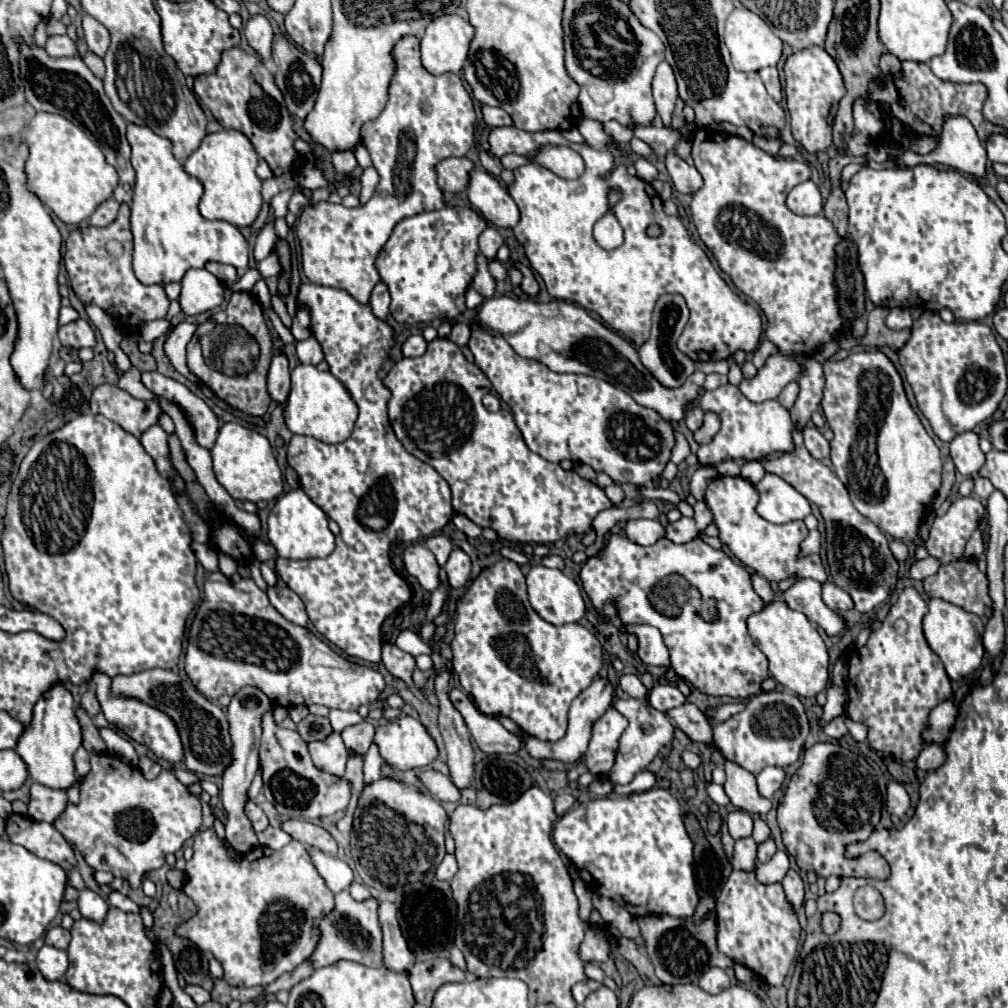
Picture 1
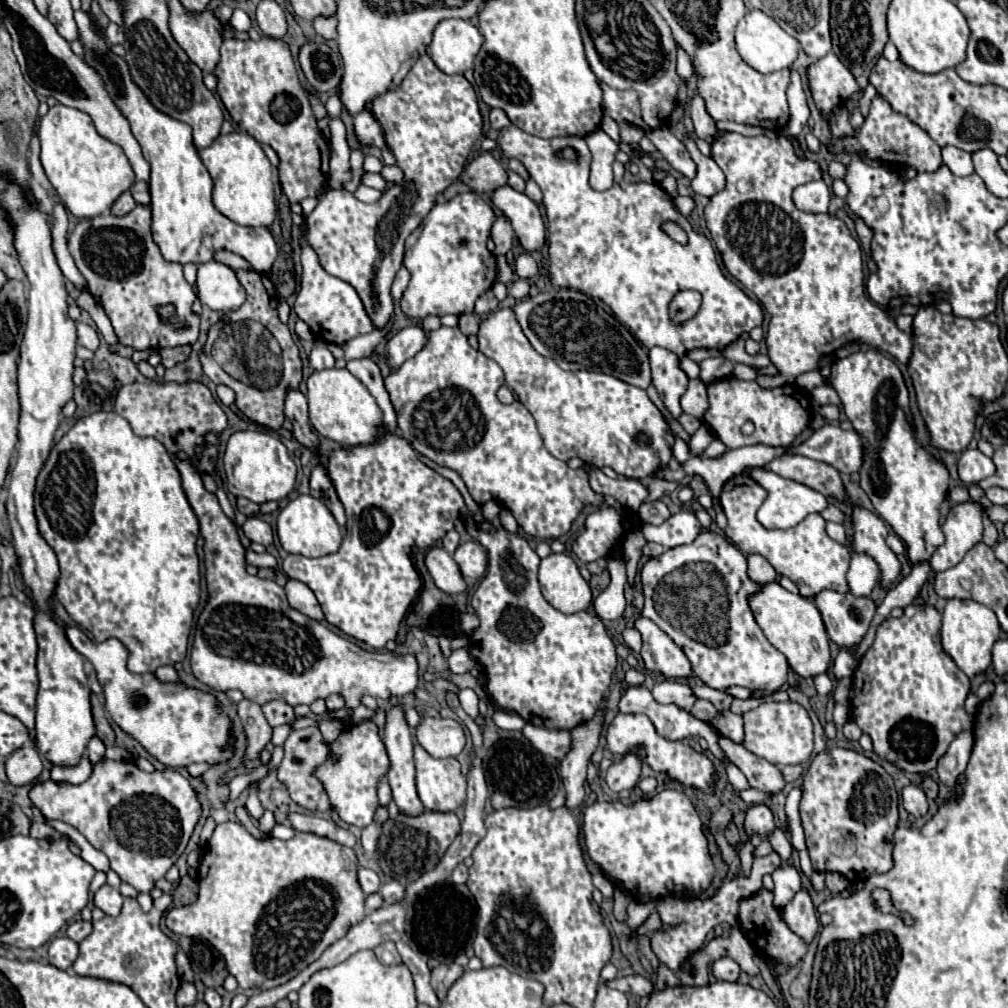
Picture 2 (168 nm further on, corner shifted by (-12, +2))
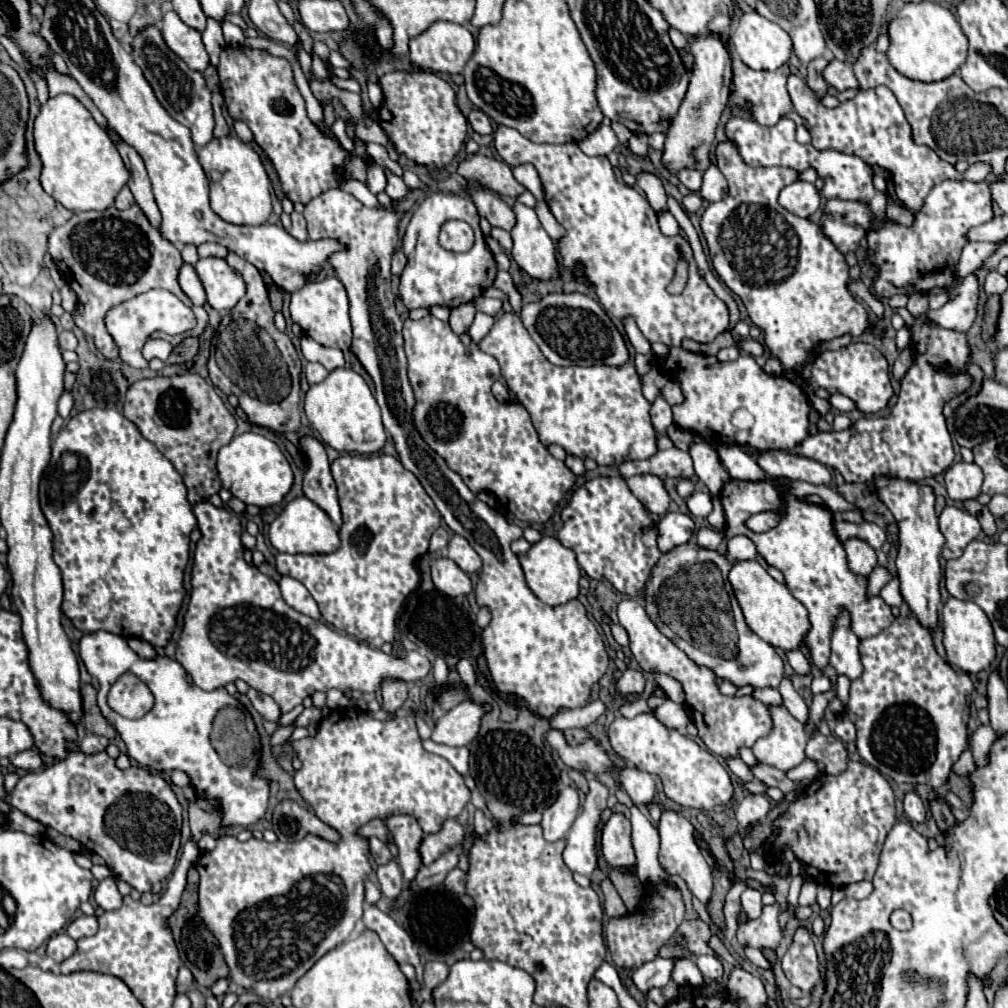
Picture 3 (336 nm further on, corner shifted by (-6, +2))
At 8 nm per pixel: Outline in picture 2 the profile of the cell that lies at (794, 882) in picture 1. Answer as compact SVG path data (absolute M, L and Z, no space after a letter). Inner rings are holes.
M802 888L792 898L792 902L784 906L784 920L792 928L792 932L802 936L804 942L810 944L810 940L814 938L814 934L818 930L818 916L816 916L816 910L814 910L808 890Z

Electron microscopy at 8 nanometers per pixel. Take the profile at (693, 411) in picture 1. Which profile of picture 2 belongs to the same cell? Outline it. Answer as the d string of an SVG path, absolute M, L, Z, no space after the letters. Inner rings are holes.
M690 380L690 386L686 390L686 394L680 400L682 410L694 418L704 418L706 410L708 410L708 392L706 392L706 384L700 380Z

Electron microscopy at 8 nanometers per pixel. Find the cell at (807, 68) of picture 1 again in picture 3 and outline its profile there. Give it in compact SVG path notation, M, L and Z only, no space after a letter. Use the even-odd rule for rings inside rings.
M832 60L824 70L824 80L838 92L846 88L858 88L858 80L852 72L852 66L844 60Z

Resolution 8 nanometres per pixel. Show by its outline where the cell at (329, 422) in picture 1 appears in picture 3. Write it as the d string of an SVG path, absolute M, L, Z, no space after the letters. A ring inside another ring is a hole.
M336 368L320 384L310 386L304 398L304 410L312 428L320 434L322 442L338 452L374 454L384 448L386 432L380 418L380 408L368 384L354 370Z

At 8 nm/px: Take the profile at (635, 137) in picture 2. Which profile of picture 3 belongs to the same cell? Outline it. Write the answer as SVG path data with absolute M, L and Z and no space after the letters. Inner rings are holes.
M600 124L600 126L596 128L596 132L590 134L588 138L584 138L578 146L580 146L580 150L582 150L586 156L588 156L590 152L592 152L592 156L608 156L610 152L616 150L618 138L616 138L616 134L612 132L610 126Z

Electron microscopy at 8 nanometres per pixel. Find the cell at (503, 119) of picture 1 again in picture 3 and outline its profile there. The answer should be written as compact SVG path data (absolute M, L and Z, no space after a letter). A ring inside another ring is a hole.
M472 110L468 114L468 122L474 128L474 132L478 134L492 134L492 126L490 126L490 118L482 112L482 110Z

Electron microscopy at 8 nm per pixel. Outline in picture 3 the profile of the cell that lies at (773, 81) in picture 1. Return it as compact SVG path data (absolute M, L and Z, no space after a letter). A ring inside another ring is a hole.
M798 76L788 78L788 92L794 102L794 110L810 124L812 146L818 150L838 148L840 152L860 156L868 166L880 166L890 172L894 192L898 200L910 208L910 212L918 212L924 206L928 192L944 182L944 180L970 180L984 182L990 174L988 164L972 164L966 172L958 172L952 164L938 158L938 154L926 146L918 146L912 140L910 124L904 118L904 112L896 100L896 96L886 88L878 86L872 90L860 90L852 100L840 102L836 108L826 108L808 88L806 80Z

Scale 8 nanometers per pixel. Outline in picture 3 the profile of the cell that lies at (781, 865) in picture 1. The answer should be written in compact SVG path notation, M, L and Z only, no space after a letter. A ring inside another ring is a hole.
M778 904L766 906L762 914L754 920L746 920L738 926L738 944L742 948L772 948L776 950L780 944L782 932L778 926Z

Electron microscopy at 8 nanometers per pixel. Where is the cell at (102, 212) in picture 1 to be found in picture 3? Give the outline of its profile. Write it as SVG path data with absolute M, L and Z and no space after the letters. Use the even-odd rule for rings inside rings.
M124 186L122 190L120 190L120 194L116 196L116 208L118 210L126 210L126 208L130 208L134 204L134 196L132 196L132 192L130 192L130 188L128 186Z

